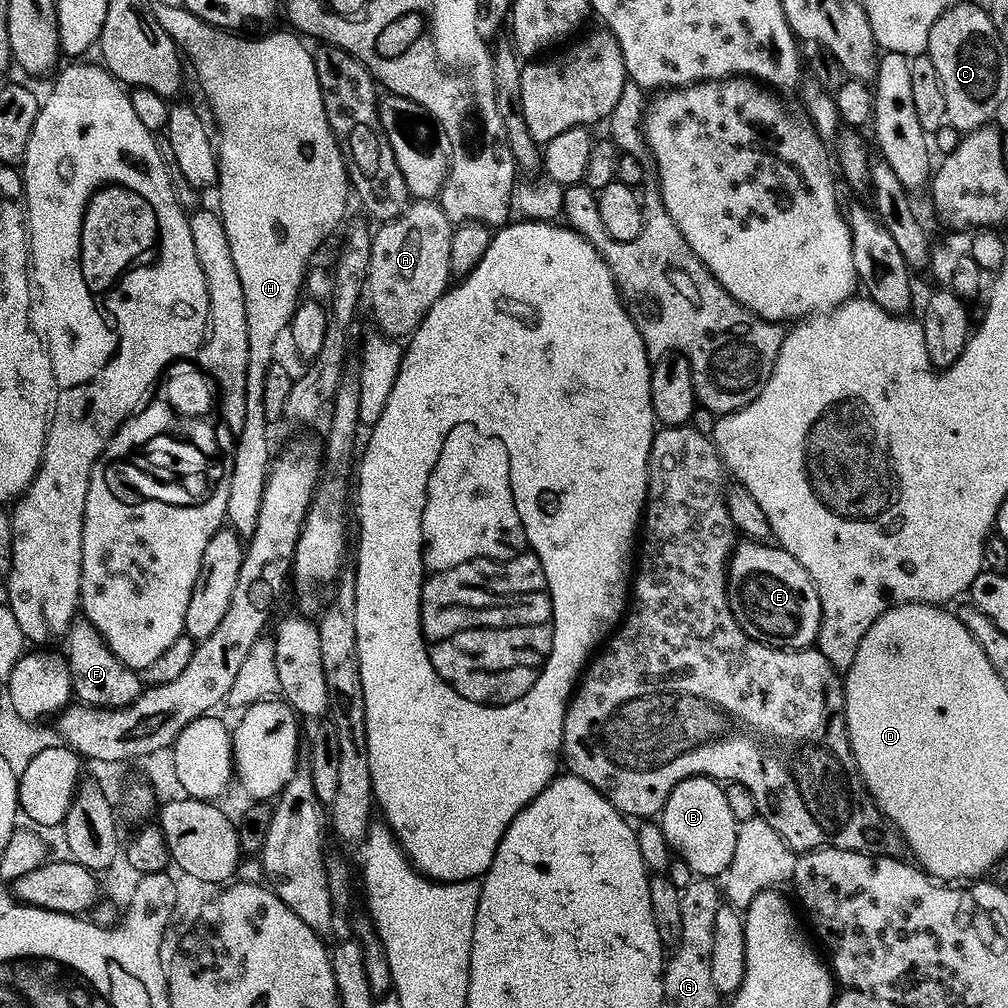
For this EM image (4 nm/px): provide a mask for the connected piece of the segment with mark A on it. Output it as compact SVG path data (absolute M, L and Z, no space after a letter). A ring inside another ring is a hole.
M416 200L409 203L396 220L383 221L373 231L370 246L370 262L366 281L366 300L372 303L372 312L376 315L376 324L381 333L393 338L407 338L416 331L422 318L438 302L443 292L450 287L450 238L453 223L440 208L439 203L430 200Z

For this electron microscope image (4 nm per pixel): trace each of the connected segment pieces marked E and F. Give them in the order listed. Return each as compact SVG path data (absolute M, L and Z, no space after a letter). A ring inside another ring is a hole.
M741 539L733 547L728 558L726 569L728 578L728 605L734 614L734 622L742 626L742 630L750 638L768 644L771 648L810 648L815 645L816 635L820 629L820 599L818 590L806 574L806 570L798 562L798 558L790 555L785 548L772 542Z
M76 618L68 627L67 636L63 637L62 655L68 662L69 674L72 676L72 691L75 699L81 704L90 704L94 708L124 708L133 704L140 697L142 691L142 676L139 671L123 662L108 649L107 642L102 638L100 631L86 618Z

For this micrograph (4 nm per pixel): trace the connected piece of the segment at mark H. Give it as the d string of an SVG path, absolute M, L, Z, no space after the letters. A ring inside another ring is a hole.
M172 4L155 5L156 21L170 34L170 38L175 42L188 60L192 63L192 68L196 71L196 76L200 79L200 88L204 91L204 96L208 99L208 104L212 107L212 116L216 119L216 128L220 131L220 142L218 138L218 163L219 179L218 189L220 188L220 208L218 215L224 221L226 238L230 246L230 258L234 262L234 270L238 274L238 282L242 282L242 294L244 295L244 305L246 306L246 326L248 327L248 369L246 370L246 414L241 422L238 431L234 436L234 447L230 461L230 471L228 474L230 482L230 498L228 499L227 523L233 532L241 538L249 538L254 534L254 526L258 522L258 510L262 506L262 494L264 493L264 483L268 481L268 470L270 461L273 459L274 452L268 449L268 428L270 422L266 418L266 410L262 410L262 390L266 387L266 374L270 366L277 359L276 339L280 336L280 331L287 329L292 322L292 315L295 314L297 305L302 300L302 289L306 284L306 277L310 271L308 263L312 260L312 255L320 248L320 243L331 234L332 231L341 227L345 219L344 211L348 208L348 192L350 196L350 168L346 163L346 157L336 139L335 134L330 130L330 122L326 118L326 110L322 102L322 90L318 86L318 74L316 73L316 61L313 53L308 52L308 48L303 44L305 41L299 35L288 32L276 32L273 36L264 36L261 40L243 40L245 38L240 34L233 34L231 31L225 31L214 28L206 21L198 19L194 14L187 11L183 6L175 8Z

